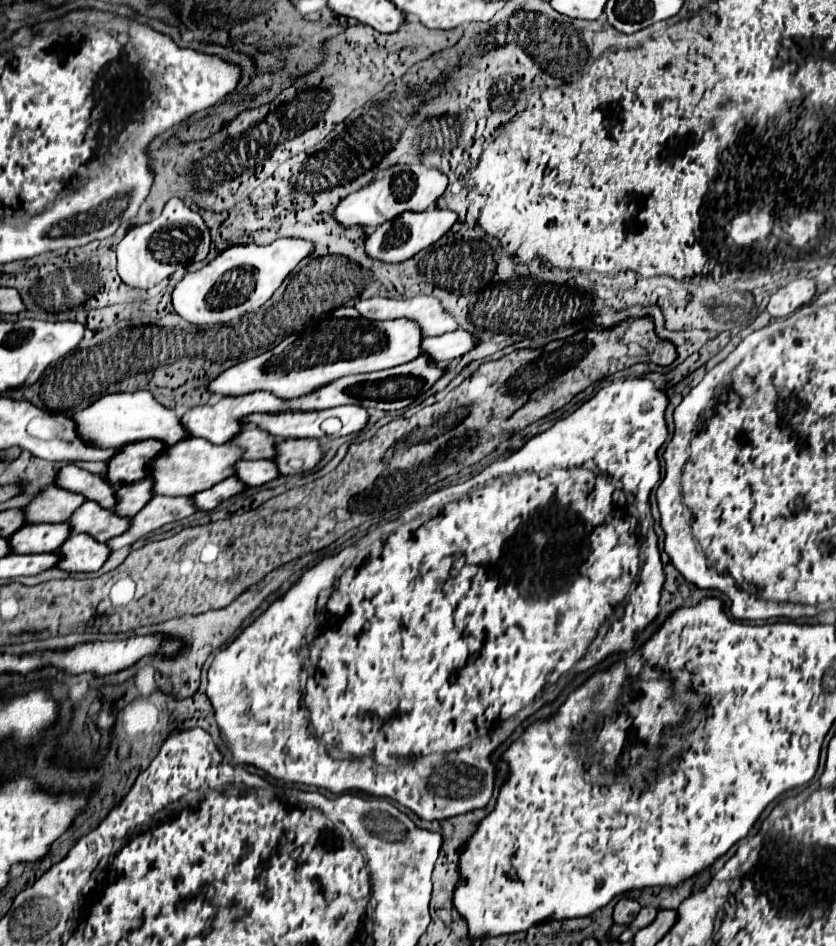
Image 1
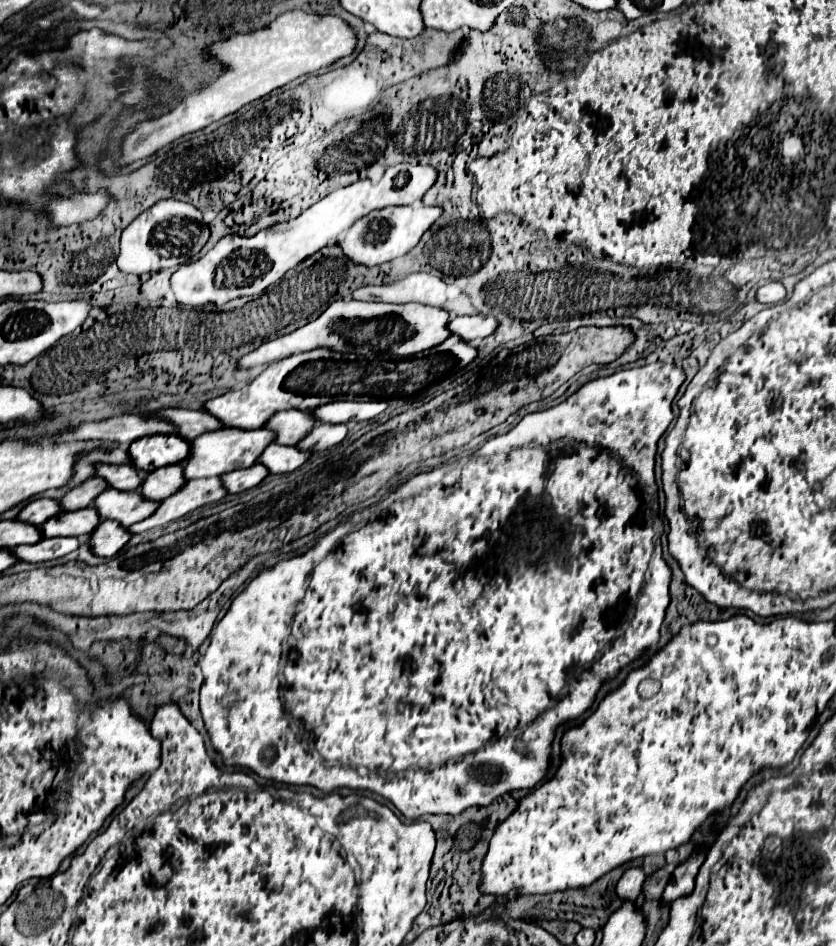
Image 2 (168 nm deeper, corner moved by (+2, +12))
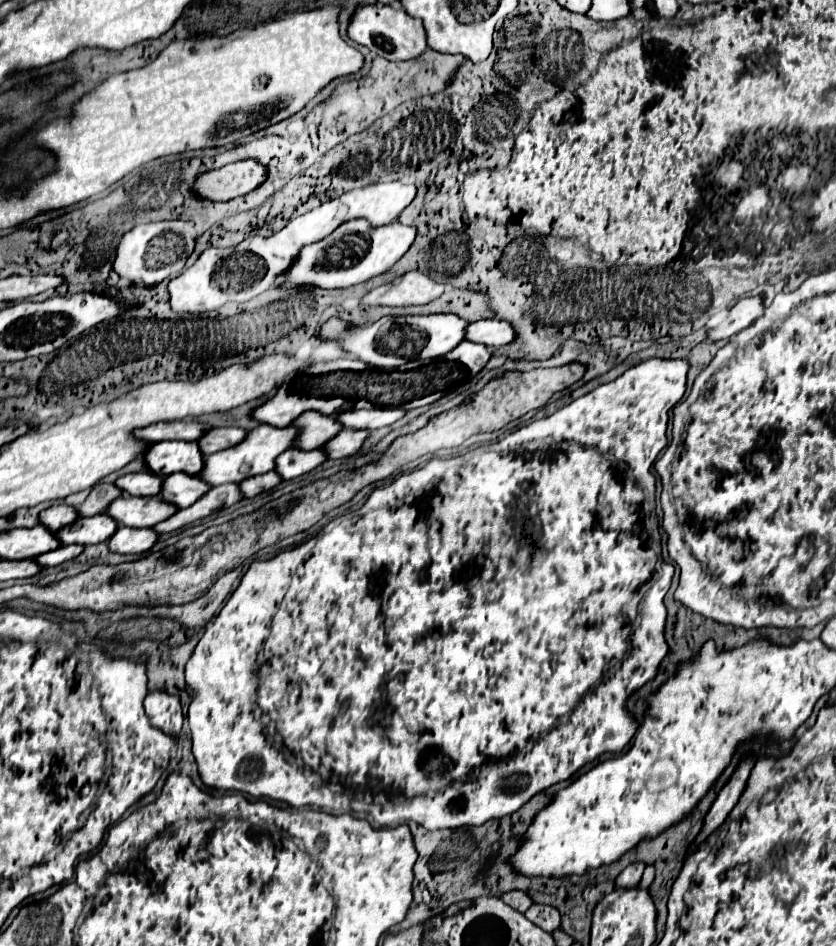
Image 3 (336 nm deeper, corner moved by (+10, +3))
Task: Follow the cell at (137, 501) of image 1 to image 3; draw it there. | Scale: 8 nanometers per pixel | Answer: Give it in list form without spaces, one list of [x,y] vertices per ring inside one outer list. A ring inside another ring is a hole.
[[[178,472],[164,478],[160,496],[162,500],[176,504],[178,508],[188,508],[192,506],[192,502],[200,500],[200,496],[204,496],[210,488],[212,486],[208,486],[208,482],[204,482],[202,478]]]

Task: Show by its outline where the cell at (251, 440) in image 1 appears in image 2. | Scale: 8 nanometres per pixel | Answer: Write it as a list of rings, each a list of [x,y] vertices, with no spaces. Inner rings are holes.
[[[292,409],[292,411],[276,413],[276,417],[272,417],[272,421],[268,421],[268,425],[264,425],[264,427],[276,429],[276,443],[296,445],[314,425],[316,425],[316,421],[312,419],[312,415],[308,411]]]

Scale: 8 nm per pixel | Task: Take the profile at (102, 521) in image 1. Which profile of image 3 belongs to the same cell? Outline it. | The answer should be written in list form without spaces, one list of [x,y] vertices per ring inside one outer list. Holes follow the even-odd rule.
[[[124,494],[112,506],[108,508],[108,514],[120,524],[130,528],[152,528],[156,522],[164,522],[164,518],[170,518],[176,514],[176,506],[170,502],[164,502],[160,496],[128,496]]]

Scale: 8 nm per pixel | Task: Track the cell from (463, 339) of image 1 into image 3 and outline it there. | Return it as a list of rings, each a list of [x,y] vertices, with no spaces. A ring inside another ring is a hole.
[[[488,318],[488,320],[472,322],[468,326],[466,338],[490,348],[500,348],[516,338],[516,330],[512,328],[510,322],[504,322],[500,318]]]

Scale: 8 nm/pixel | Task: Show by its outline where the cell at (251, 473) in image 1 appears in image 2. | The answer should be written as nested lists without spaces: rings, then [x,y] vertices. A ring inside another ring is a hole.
[[[268,445],[264,449],[262,457],[258,463],[262,463],[270,473],[290,473],[298,469],[306,459],[310,457],[310,451],[298,451],[296,447],[286,447],[286,445]]]

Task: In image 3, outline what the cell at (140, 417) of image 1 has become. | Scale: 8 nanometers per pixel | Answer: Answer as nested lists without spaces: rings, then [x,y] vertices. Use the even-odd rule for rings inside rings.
[[[234,426],[232,428],[212,428],[198,440],[198,444],[200,444],[200,450],[208,456],[228,446],[236,446],[236,442],[242,442],[246,438],[246,434],[248,430],[234,428]]]

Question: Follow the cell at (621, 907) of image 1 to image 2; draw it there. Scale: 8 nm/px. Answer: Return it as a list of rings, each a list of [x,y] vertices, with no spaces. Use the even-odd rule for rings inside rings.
[[[628,869],[622,879],[618,881],[616,885],[616,895],[622,899],[622,901],[632,901],[636,903],[638,901],[638,895],[642,891],[642,881],[644,881],[644,871],[642,869]]]

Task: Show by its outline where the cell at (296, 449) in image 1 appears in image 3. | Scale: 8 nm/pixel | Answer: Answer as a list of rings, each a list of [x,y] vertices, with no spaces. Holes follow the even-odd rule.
[[[344,428],[330,442],[326,442],[324,450],[328,452],[328,458],[346,458],[346,456],[354,454],[368,440],[368,436],[370,436],[370,430]]]

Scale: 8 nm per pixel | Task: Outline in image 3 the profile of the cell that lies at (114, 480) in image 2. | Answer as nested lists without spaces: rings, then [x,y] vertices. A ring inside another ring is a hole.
[[[136,472],[118,478],[116,486],[132,496],[158,496],[162,478],[156,478],[156,474],[152,472]]]

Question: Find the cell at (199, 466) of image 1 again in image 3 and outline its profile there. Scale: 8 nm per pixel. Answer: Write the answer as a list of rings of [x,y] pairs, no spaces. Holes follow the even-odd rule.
[[[262,424],[262,426],[254,428],[254,430],[250,430],[246,440],[240,442],[238,446],[232,446],[228,450],[220,450],[216,454],[206,456],[204,458],[206,466],[204,466],[204,470],[198,476],[204,478],[204,480],[212,480],[208,484],[218,486],[218,484],[224,484],[224,482],[242,482],[242,480],[246,480],[250,476],[266,474],[266,472],[276,468],[276,456],[280,456],[284,450],[292,448],[292,442],[296,440],[296,436],[298,436],[296,426],[276,428],[276,426]]]

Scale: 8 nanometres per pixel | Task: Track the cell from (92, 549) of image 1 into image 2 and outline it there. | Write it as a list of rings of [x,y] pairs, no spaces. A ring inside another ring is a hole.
[[[102,521],[96,533],[88,535],[88,549],[96,557],[112,557],[130,541],[130,533],[116,521]]]

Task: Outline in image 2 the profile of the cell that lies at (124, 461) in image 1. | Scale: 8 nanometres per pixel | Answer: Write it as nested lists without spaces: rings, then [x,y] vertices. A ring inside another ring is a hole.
[[[152,435],[130,445],[130,461],[140,471],[154,471],[164,465],[180,463],[190,453],[190,443],[178,435]]]

